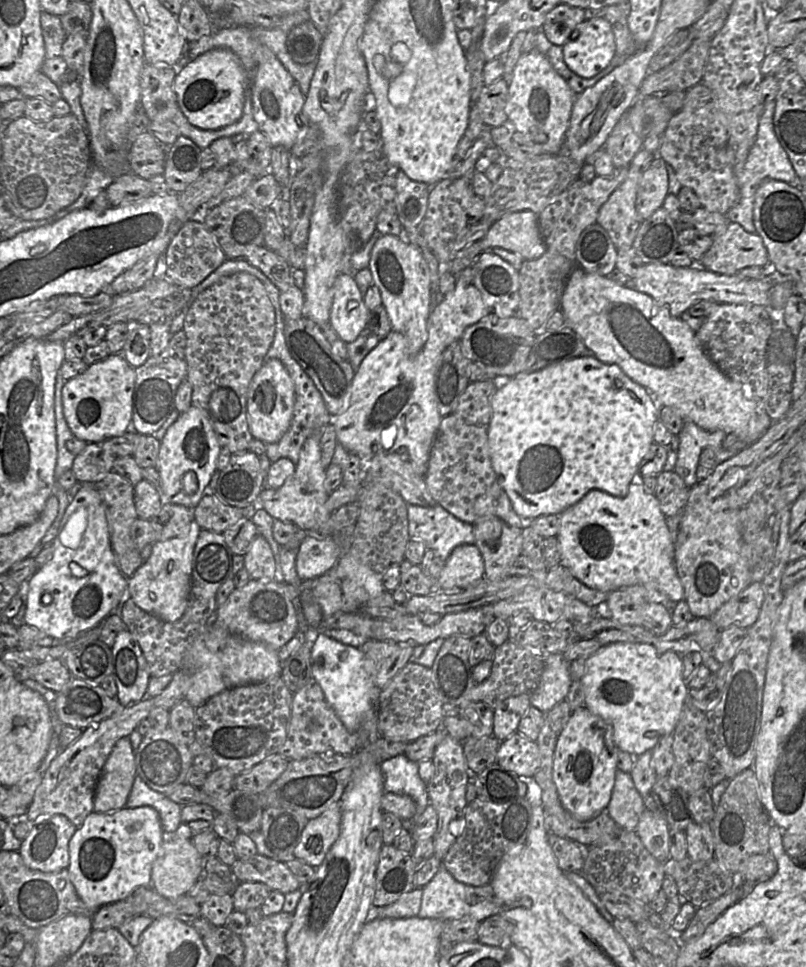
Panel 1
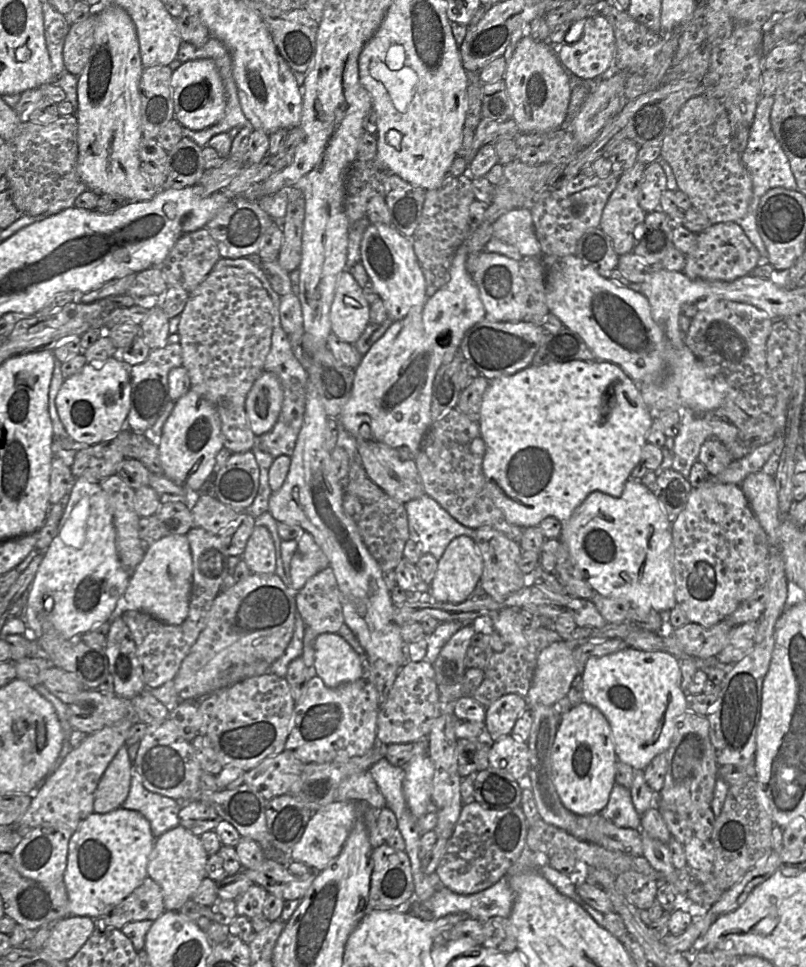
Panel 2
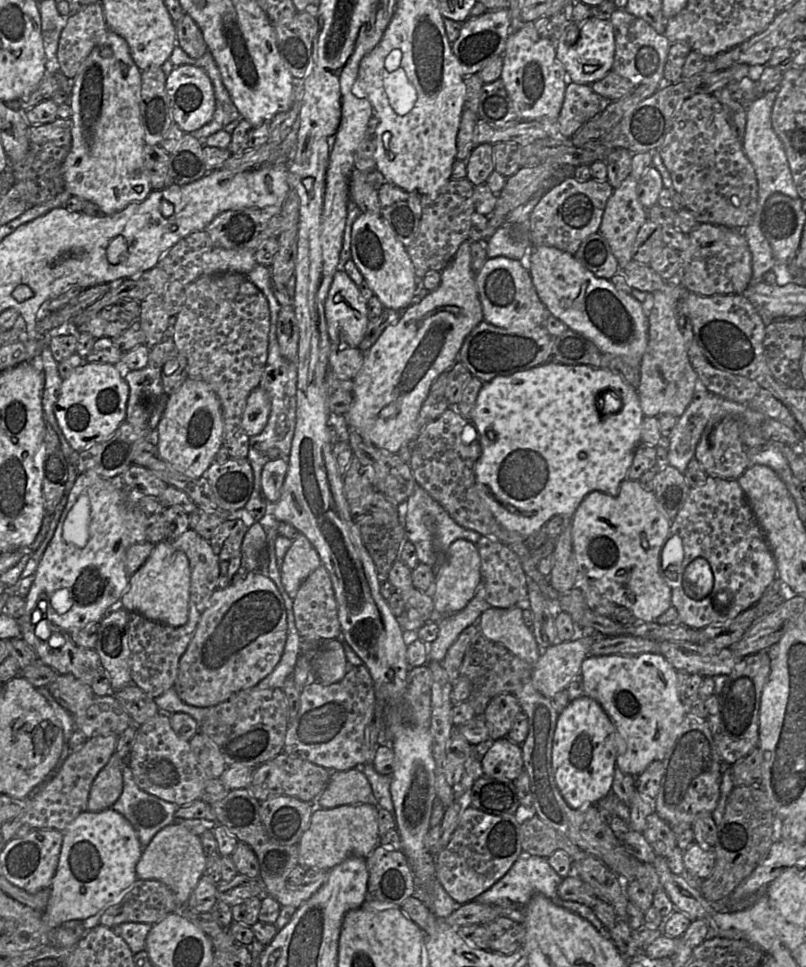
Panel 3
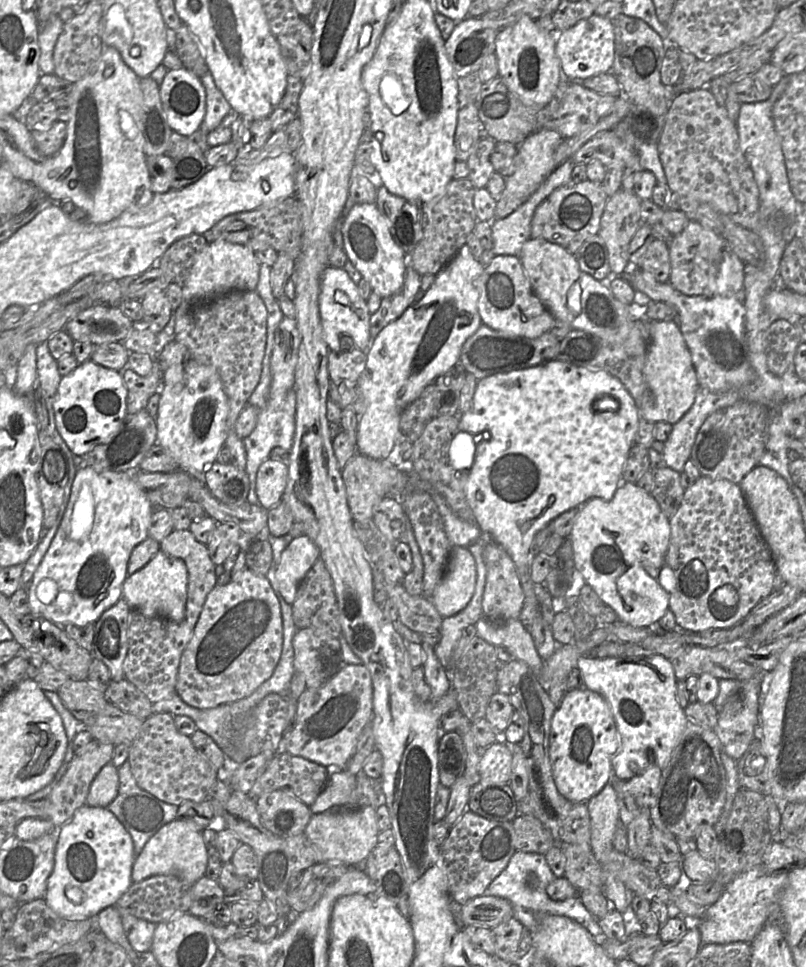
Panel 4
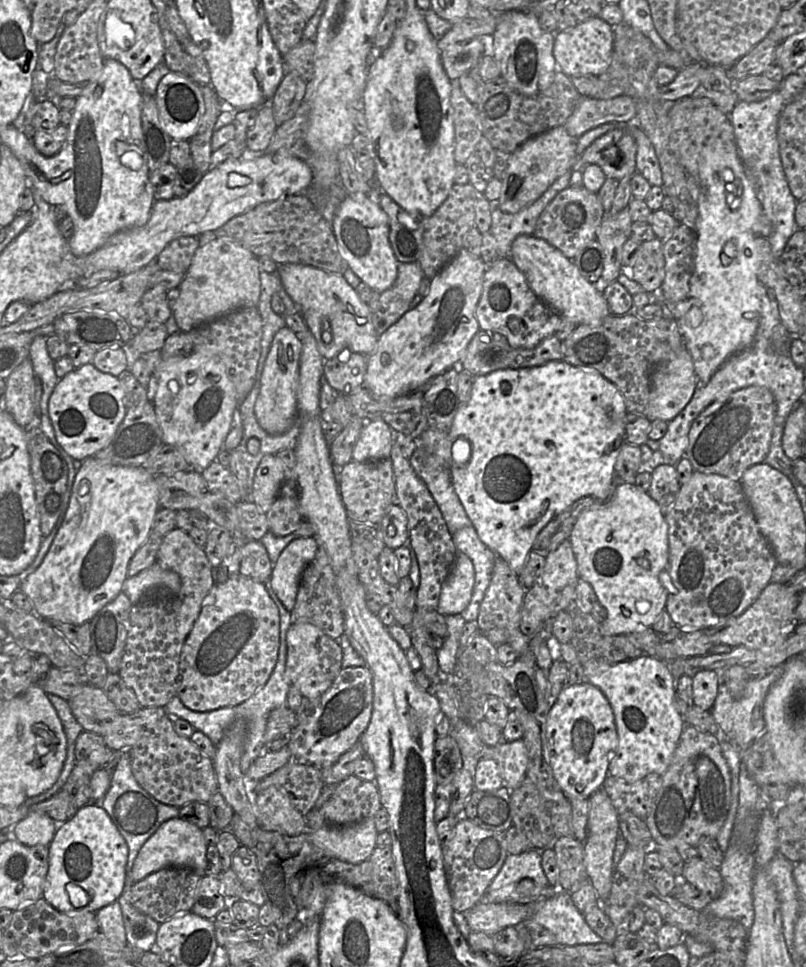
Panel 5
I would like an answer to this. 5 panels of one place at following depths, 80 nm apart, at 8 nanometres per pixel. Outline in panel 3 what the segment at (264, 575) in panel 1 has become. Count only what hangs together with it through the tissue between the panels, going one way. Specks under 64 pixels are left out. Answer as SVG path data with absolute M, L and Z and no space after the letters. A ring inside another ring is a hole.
M259 522L251 524L246 532L241 546L241 558L249 572L256 571L266 575L269 564L267 535Z

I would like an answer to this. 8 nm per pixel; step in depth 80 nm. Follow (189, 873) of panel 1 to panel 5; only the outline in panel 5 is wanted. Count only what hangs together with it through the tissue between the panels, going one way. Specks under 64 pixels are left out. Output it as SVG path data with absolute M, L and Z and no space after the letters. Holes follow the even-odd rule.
M180 817L169 819L142 846L133 863L132 879L139 882L166 867L187 868L205 875L207 847L201 828Z

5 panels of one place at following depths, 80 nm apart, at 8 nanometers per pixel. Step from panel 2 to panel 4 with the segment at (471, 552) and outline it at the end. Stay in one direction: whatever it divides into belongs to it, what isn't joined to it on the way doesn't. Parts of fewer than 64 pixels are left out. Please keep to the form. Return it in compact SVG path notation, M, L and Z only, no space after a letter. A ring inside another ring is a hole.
M454 546L446 573L431 597L439 614L444 618L462 611L474 594L476 581L474 556L467 547Z

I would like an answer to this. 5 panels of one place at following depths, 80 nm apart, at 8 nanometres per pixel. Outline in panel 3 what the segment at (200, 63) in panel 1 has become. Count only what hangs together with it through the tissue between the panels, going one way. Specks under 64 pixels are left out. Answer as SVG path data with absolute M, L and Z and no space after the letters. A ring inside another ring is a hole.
M194 65L175 67L166 79L173 122L185 133L207 124L215 111L212 82L204 69Z

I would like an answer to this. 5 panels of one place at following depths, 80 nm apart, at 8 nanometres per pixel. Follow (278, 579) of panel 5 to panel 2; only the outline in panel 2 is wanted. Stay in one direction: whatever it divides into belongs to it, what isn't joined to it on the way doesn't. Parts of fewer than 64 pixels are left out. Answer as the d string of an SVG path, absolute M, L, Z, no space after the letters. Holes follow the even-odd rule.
M304 532L297 542L296 551L290 562L289 579L290 588L298 592L306 582L329 567L329 560L313 537Z

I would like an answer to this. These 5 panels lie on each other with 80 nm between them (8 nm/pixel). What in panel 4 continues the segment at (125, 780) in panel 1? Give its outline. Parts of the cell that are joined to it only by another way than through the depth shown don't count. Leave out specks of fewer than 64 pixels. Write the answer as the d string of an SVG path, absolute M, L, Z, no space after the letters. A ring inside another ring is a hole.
M106 764L91 783L86 804L91 807L106 807L117 797L119 790L118 768Z

